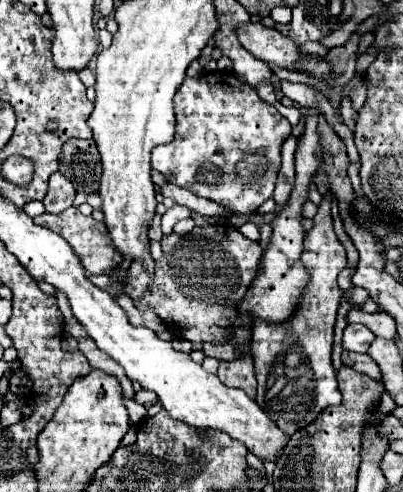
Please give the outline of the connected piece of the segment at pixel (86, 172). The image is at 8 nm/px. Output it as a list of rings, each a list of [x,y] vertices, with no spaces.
[[[69,139],[63,143],[59,157],[63,173],[77,193],[93,193],[101,181],[101,157],[93,139]]]

